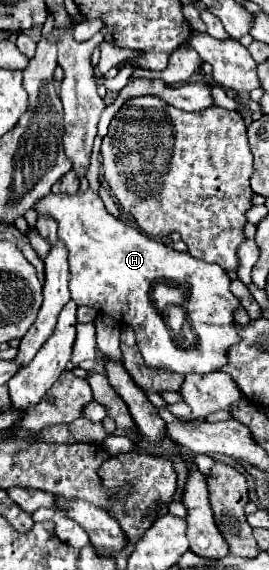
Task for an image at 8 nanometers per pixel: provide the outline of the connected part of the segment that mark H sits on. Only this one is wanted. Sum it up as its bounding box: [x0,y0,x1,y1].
[36,189,240,375]

